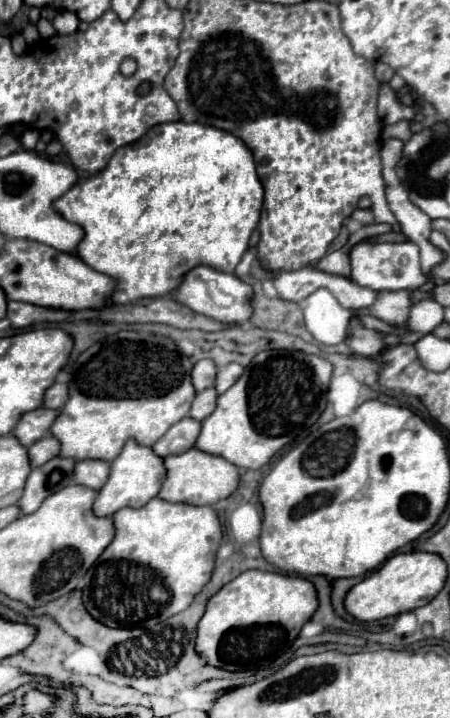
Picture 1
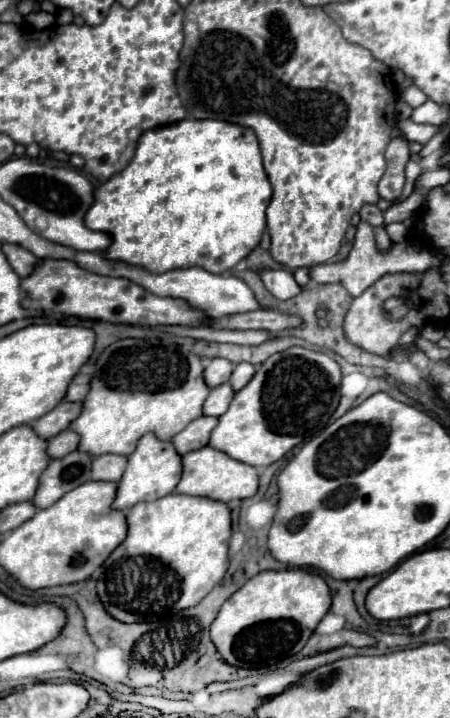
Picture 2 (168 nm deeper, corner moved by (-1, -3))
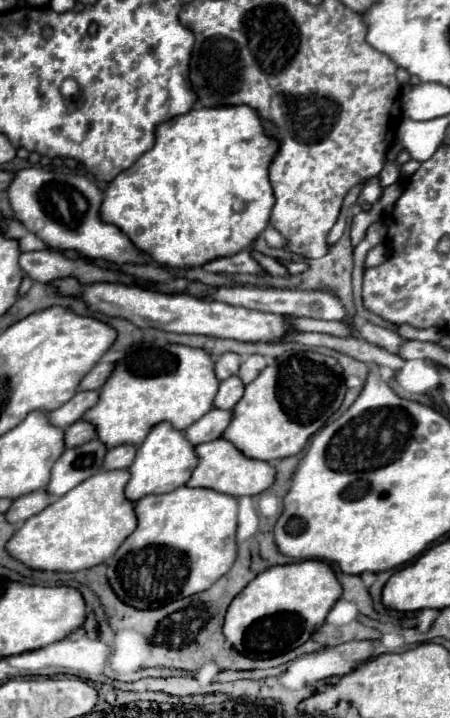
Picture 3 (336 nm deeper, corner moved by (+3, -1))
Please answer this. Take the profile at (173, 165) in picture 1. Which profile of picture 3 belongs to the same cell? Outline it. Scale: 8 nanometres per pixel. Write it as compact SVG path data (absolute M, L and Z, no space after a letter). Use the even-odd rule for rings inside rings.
M250 106L192 108L156 128L156 144L144 152L134 166L120 172L104 192L100 216L116 224L142 252L170 268L194 268L214 258L246 250L268 226L276 202L268 180L268 166L278 152L278 140L268 136L260 114Z

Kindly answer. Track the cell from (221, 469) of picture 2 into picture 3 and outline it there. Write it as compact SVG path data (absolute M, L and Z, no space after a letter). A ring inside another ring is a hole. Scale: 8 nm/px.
M224 438L198 444L196 454L198 454L198 466L192 478L188 480L188 486L194 488L212 488L216 492L224 492L232 496L254 496L268 490L276 480L276 468L270 462L246 458L232 442Z

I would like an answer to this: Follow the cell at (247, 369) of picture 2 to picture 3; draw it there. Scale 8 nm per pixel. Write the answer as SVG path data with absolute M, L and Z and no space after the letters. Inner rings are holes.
M260 354L248 356L248 358L244 358L238 376L242 378L244 384L248 384L248 382L252 382L260 374L260 370L264 370L264 366L268 366L268 360L264 356L260 356Z

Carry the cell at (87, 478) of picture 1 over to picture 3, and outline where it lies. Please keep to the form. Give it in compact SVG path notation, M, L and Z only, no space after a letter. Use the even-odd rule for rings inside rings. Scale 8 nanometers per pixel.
M132 444L114 446L106 454L104 468L106 470L122 470L122 468L128 468L128 462L132 462L132 458L136 458L136 446L132 446Z

